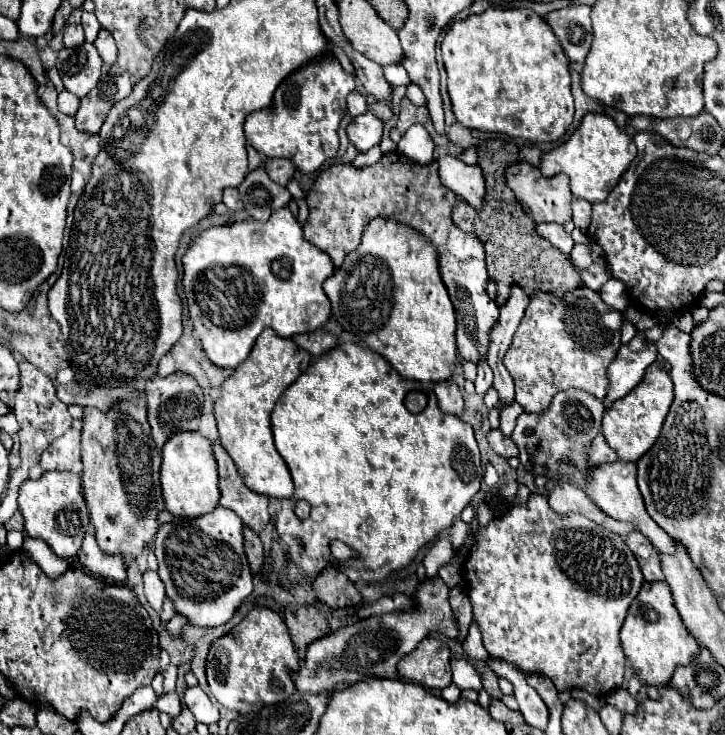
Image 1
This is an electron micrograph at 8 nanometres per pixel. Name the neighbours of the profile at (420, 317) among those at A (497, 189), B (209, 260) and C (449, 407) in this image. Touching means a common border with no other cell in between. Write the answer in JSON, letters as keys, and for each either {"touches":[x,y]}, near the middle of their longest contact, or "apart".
{"A":"apart","B":{"touches":[326,293]},"C":{"touches":[442,381]}}

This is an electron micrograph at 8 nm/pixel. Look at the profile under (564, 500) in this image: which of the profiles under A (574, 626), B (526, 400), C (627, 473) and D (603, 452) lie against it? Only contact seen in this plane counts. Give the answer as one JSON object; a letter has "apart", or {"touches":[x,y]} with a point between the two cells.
{"A":{"touches":[583,516]},"B":"apart","C":{"touches":[598,506]},"D":"apart"}

